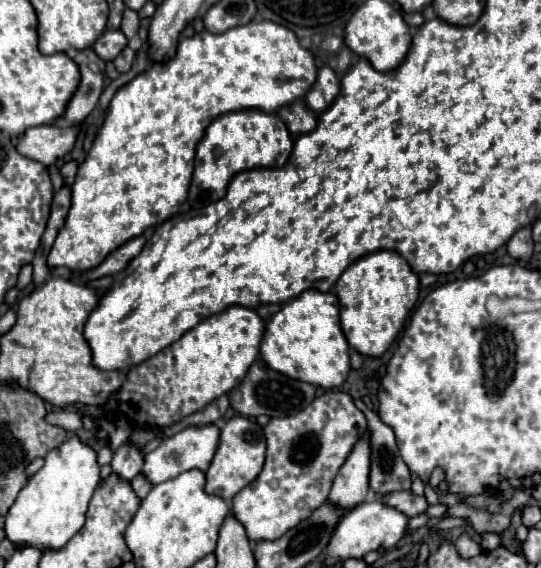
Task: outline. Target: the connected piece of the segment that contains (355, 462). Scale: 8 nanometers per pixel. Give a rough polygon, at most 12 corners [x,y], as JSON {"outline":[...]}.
{"outline":[[369,431],[341,465],[329,501],[369,499]]}

